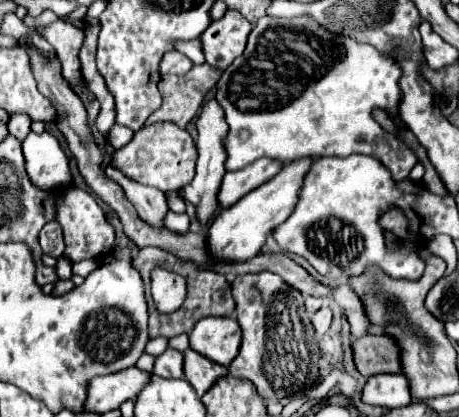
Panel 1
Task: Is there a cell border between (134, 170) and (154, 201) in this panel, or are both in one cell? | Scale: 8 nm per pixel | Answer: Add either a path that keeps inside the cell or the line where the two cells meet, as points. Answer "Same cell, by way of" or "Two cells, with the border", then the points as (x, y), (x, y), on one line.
Two cells, with the border (110, 165), (120, 170), (129, 180), (134, 180), (145, 186), (158, 188), (161, 192), (166, 193)

